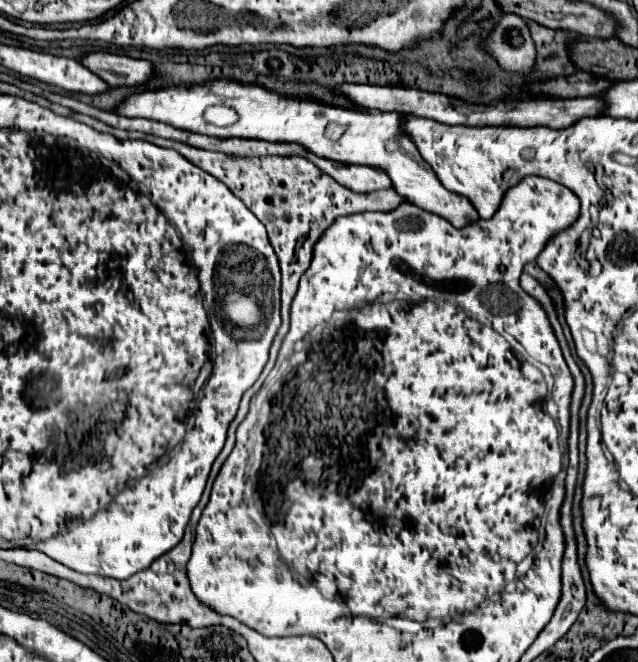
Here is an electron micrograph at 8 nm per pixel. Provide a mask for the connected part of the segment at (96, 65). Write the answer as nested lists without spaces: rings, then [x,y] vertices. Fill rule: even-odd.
[[[90,52],[80,58],[80,64],[94,72],[110,86],[136,86],[144,84],[152,76],[152,64],[146,60],[134,60],[128,56]]]

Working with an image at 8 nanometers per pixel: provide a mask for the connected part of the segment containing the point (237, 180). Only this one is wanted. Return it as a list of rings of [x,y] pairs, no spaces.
[[[32,96],[30,100],[50,108],[56,114],[64,114],[64,116],[70,116],[74,120],[80,120],[80,122],[84,122],[84,124],[100,130],[100,132],[114,134],[120,140],[128,140],[128,138],[136,140],[138,138],[138,140],[146,140],[146,142],[152,142],[156,146],[164,146],[164,148],[172,148],[172,150],[180,152],[194,166],[202,168],[204,172],[208,172],[214,178],[218,178],[220,182],[224,182],[248,206],[248,210],[254,212],[254,216],[268,230],[268,238],[270,238],[270,244],[272,244],[272,248],[280,260],[280,266],[310,266],[316,242],[340,216],[350,216],[350,214],[358,214],[358,212],[374,212],[374,210],[392,212],[400,204],[406,204],[406,198],[400,196],[394,188],[364,192],[364,194],[352,192],[346,186],[338,184],[332,176],[324,174],[318,166],[314,166],[310,160],[306,160],[302,156],[230,156],[224,152],[210,152],[210,150],[194,148],[194,146],[184,144],[184,142],[164,140],[164,138],[142,134],[142,132],[116,130],[116,128],[112,128],[112,126],[108,126],[96,118],[76,114],[76,112],[72,112],[60,104],[52,104],[50,100],[40,98],[40,96]]]

